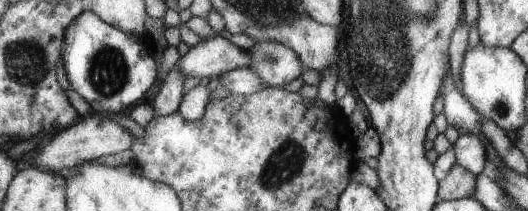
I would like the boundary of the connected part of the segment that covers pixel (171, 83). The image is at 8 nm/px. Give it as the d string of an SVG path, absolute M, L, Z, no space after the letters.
M177 64L167 72L164 81L160 86L158 94L153 100L154 114L165 116L177 112L183 100L183 87L185 78Z

